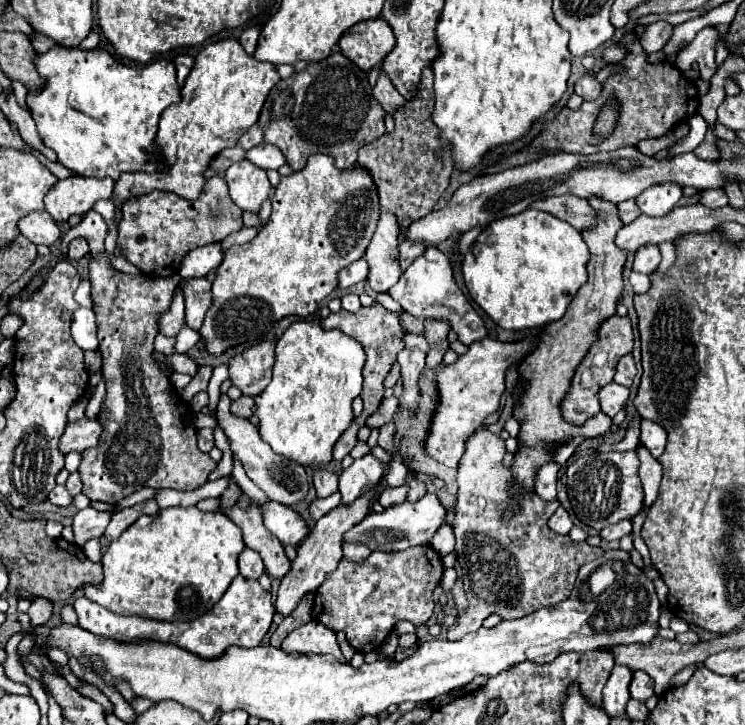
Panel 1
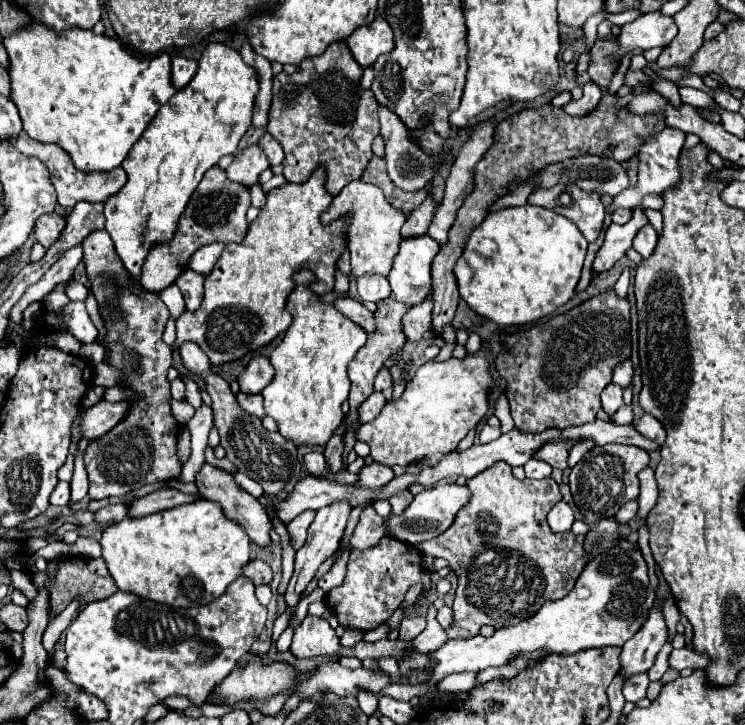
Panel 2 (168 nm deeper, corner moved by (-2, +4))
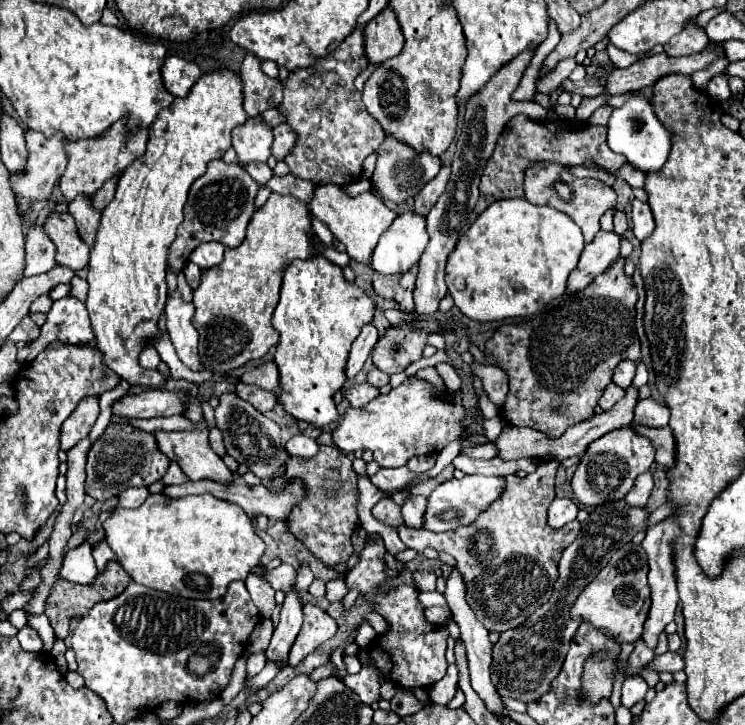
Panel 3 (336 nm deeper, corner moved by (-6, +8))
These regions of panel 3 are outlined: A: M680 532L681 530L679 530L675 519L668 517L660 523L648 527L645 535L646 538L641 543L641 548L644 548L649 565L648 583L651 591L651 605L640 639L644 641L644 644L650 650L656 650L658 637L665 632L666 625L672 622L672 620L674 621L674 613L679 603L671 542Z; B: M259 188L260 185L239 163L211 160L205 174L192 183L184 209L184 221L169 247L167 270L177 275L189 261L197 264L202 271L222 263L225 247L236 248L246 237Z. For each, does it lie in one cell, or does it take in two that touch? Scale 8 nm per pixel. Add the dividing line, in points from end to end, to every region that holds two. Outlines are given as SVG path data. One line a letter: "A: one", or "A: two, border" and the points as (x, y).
A: one
B: two, border (224, 247), (219, 241), (203, 241), (188, 256), (189, 260)

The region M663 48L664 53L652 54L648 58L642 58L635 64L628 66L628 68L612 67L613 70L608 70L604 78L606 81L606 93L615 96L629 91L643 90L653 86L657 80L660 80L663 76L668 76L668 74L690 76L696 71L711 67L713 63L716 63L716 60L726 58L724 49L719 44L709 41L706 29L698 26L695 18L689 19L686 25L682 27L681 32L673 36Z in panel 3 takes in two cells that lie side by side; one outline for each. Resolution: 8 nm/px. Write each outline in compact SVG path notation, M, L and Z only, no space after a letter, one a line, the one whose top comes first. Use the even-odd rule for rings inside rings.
M691 18L681 32L673 36L663 48L667 56L682 57L702 51L708 42L706 29L698 26L695 18Z
M709 41L706 47L698 53L689 54L689 56L673 57L667 56L665 53L652 54L648 58L642 58L641 60L633 63L628 68L616 68L612 67L613 70L608 70L605 76L606 93L611 96L624 94L625 92L633 92L643 90L649 86L653 86L657 80L668 76L668 74L680 74L683 76L690 76L696 71L702 71L711 67L716 60L722 60L726 58L724 49L717 43Z

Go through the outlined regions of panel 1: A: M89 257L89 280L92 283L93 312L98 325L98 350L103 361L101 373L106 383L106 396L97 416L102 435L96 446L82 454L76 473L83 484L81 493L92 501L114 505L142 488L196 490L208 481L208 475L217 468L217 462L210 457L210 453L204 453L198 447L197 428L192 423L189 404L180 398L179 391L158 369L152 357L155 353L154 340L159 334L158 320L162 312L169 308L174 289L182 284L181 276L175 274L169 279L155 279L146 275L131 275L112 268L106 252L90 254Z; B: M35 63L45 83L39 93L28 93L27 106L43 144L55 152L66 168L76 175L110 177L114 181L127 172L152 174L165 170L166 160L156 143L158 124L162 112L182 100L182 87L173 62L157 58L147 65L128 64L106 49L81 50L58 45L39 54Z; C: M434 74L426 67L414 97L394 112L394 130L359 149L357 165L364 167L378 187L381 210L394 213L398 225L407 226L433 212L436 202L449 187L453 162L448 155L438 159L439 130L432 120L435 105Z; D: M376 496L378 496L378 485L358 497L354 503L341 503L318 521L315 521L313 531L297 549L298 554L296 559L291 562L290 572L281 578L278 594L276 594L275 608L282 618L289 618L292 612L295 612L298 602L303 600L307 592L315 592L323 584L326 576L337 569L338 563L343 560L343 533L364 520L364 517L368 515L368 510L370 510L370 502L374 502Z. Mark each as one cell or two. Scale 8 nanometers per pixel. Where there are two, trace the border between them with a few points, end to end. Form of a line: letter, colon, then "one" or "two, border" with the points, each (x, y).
A: one
B: one
C: one
D: one

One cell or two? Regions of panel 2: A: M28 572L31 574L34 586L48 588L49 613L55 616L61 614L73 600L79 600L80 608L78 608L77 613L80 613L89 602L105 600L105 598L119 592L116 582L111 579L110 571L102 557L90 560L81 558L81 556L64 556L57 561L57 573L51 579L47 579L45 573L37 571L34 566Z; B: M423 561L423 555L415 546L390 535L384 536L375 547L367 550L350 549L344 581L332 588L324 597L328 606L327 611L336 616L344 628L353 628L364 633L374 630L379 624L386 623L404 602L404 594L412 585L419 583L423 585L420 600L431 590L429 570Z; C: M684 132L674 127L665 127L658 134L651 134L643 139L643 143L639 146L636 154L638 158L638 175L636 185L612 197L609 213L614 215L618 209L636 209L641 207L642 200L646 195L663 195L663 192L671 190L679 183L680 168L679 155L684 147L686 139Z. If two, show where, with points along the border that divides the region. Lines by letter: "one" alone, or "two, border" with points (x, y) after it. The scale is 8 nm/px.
A: one
B: one
C: one

